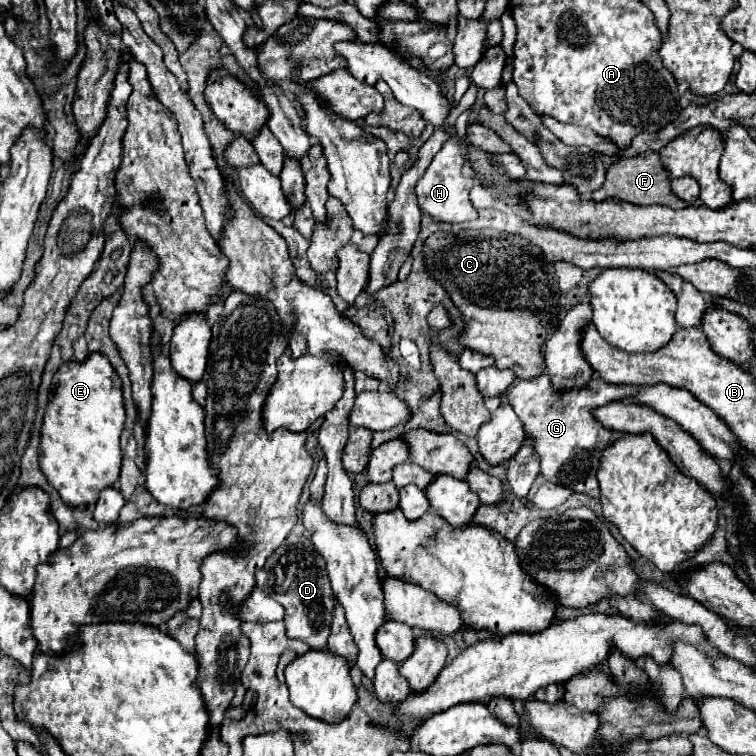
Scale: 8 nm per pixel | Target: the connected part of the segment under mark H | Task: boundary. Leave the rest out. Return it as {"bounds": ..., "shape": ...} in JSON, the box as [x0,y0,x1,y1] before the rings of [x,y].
{"bounds":[416,109,478,223],"shape":[[[470,109],[464,111],[457,118],[455,123],[456,137],[450,138],[444,143],[444,147],[432,159],[426,173],[422,175],[422,179],[416,185],[418,207],[442,223],[468,223],[468,221],[474,221],[478,217],[478,211],[472,207],[472,203],[468,199],[468,193],[470,193],[470,187],[474,185],[474,179],[466,177],[462,171],[466,159],[462,159],[462,147],[459,141],[466,135],[469,114]]]}

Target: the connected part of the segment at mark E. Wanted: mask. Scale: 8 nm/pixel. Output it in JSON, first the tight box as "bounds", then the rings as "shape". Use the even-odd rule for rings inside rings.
{"bounds":[38,355,126,523],"shape":[[[88,355],[84,361],[64,363],[58,369],[58,375],[54,375],[52,397],[46,405],[44,423],[40,429],[38,461],[42,473],[62,495],[64,503],[74,507],[96,503],[94,519],[104,523],[114,523],[120,507],[126,503],[122,493],[110,487],[122,465],[122,429],[122,383],[110,361],[104,355]]]}

